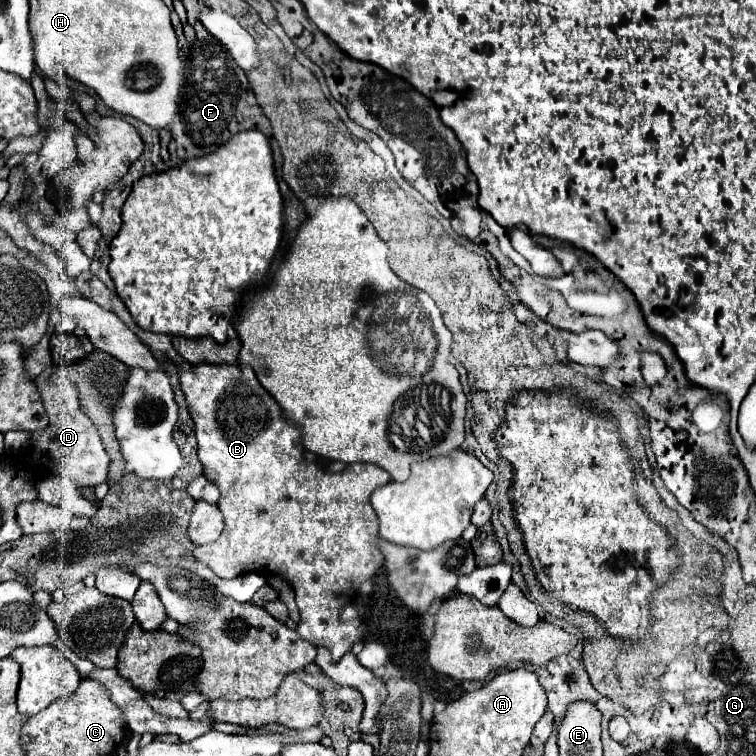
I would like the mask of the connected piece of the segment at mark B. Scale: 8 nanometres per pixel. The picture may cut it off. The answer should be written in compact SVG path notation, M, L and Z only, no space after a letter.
M198 364L198 366L190 366L190 368L184 368L184 366L178 366L178 376L180 376L180 386L182 386L182 392L186 396L186 406L188 406L188 412L190 412L190 418L194 420L194 432L196 432L196 440L198 440L198 458L204 466L204 476L214 482L218 488L220 488L220 500L218 500L218 508L222 510L224 514L224 522L226 522L226 528L224 532L220 534L220 538L212 544L204 544L204 546L196 546L196 560L204 562L216 576L220 578L236 578L240 574L246 574L246 572L254 572L254 570L268 570L268 572L276 572L280 576L284 576L294 592L296 592L296 604L300 608L300 624L298 624L298 634L316 644L316 646L326 646L330 652L332 652L332 658L338 660L344 652L348 652L356 642L362 640L364 636L364 622L362 620L354 620L354 622L342 622L340 620L340 610L344 604L352 602L352 598L356 596L356 590L360 586L360 582L372 578L384 564L384 554L380 552L380 546L378 546L378 520L376 520L376 514L374 514L374 508L370 506L370 496L372 492L376 490L376 486L384 486L386 482L390 482L390 474L386 470L382 470L380 466L376 464L362 464L362 462L356 462L356 464L348 464L344 470L348 472L324 472L320 470L316 464L310 464L304 460L302 456L302 440L300 440L300 430L284 420L282 412L280 412L280 406L276 404L276 400L262 388L262 384L258 382L256 374L252 372L252 368L248 366L228 366L228 364L220 364L220 366L214 366L214 364Z

